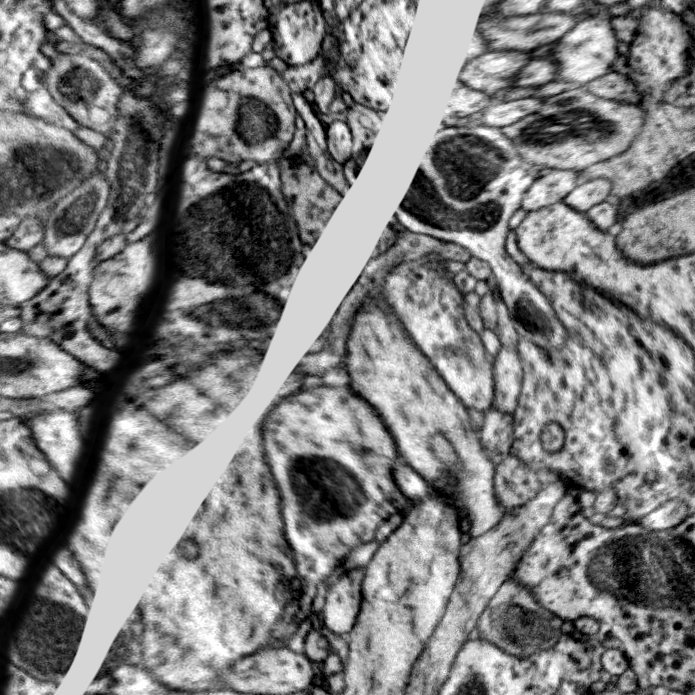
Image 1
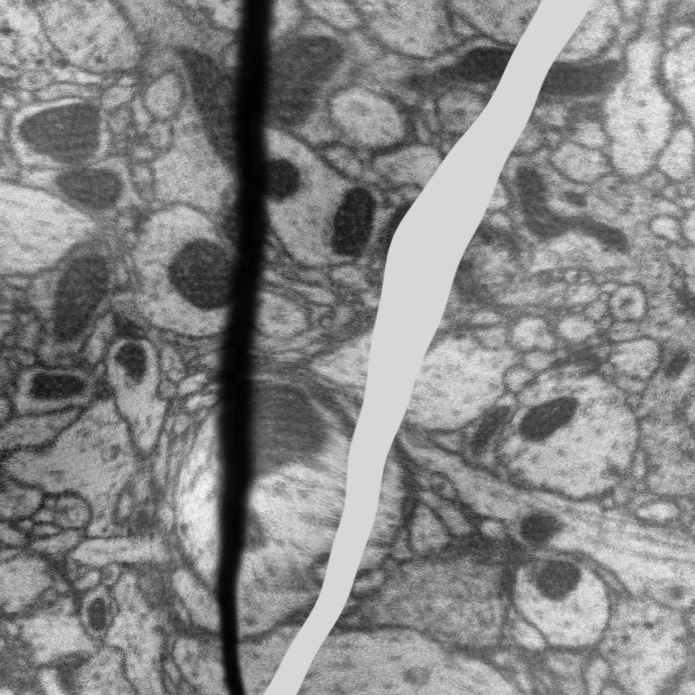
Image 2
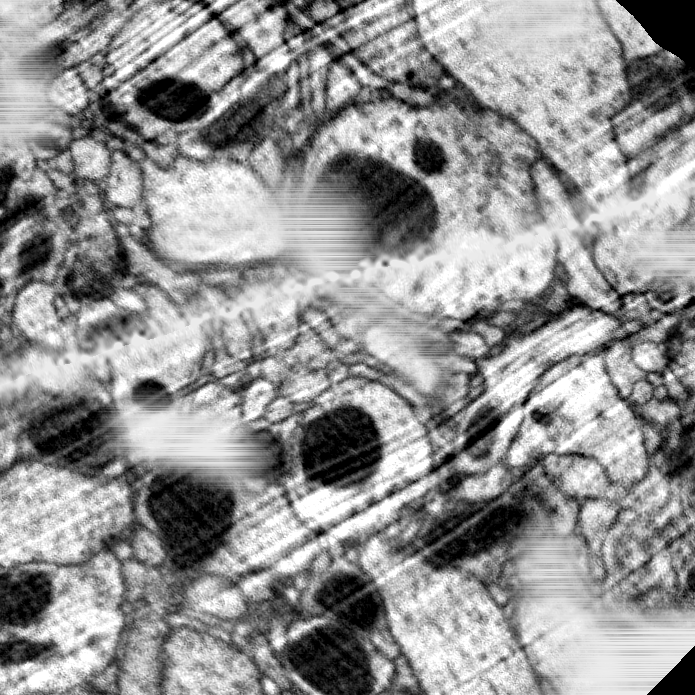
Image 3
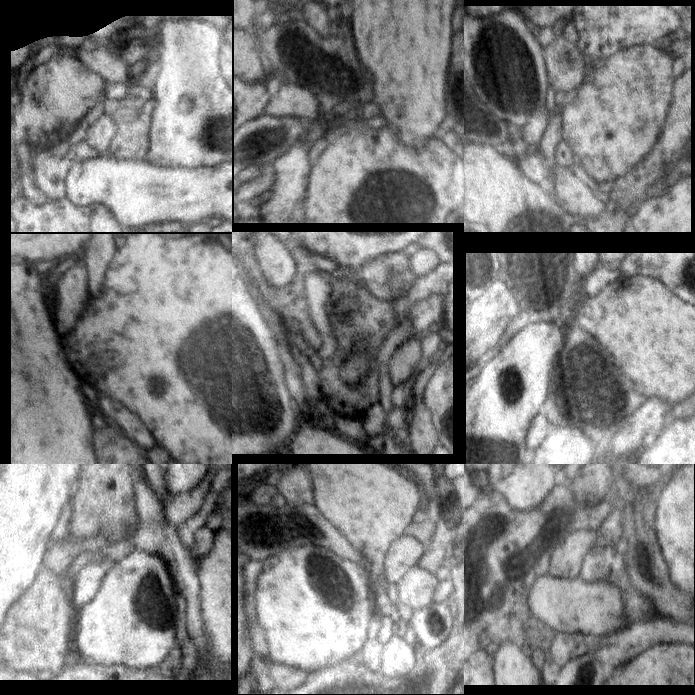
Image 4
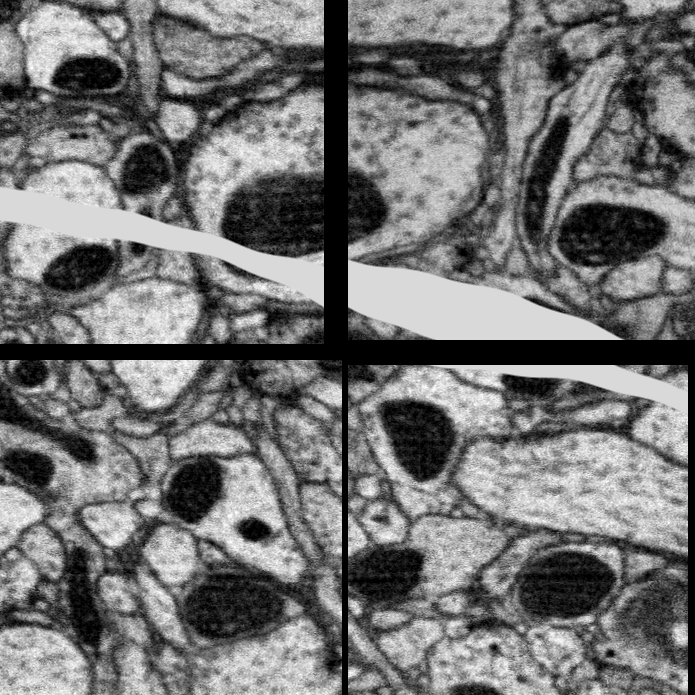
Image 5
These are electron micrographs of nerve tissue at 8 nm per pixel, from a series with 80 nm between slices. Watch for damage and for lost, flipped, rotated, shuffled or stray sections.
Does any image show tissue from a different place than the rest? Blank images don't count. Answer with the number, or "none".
1

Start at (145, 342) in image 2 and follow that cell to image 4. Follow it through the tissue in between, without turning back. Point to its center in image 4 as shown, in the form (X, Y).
(141, 194)

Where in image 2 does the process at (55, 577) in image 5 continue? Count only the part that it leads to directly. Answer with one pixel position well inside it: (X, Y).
(579, 164)

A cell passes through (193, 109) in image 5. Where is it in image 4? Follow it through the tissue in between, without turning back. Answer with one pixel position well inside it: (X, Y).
(185, 470)

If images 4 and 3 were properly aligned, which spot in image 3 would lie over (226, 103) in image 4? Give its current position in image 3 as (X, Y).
(565, 443)

